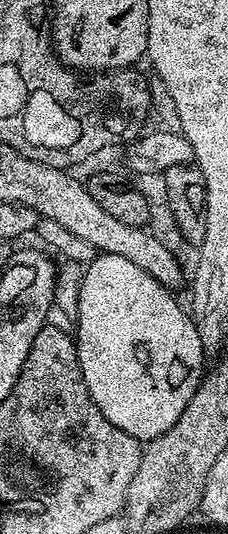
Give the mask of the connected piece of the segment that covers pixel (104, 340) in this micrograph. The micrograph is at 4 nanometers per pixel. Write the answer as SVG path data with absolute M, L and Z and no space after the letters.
M104 252L95 255L84 270L82 285L78 288L76 331L84 386L88 386L92 402L100 406L100 414L104 414L112 426L120 426L120 430L132 434L139 442L154 440L164 434L164 430L168 430L180 414L184 414L184 406L188 406L192 394L196 394L202 382L204 351L200 334L189 311L170 297L173 296L171 289L156 282L156 278L140 270L140 266L128 262L128 258Z

